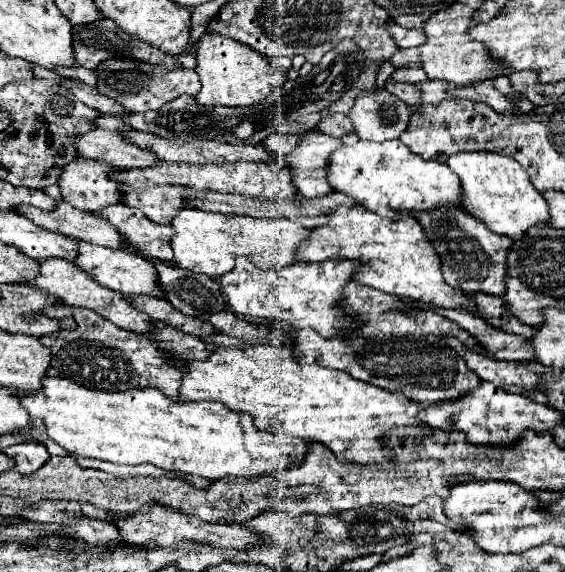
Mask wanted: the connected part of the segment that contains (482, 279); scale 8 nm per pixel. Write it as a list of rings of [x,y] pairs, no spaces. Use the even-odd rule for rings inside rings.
[[[453,209],[449,213],[429,211],[415,213],[415,219],[423,225],[429,241],[435,245],[443,261],[445,281],[453,287],[461,287],[467,293],[487,293],[487,295],[505,295],[505,277],[507,277],[507,253],[513,245],[513,239],[493,233],[483,221]]]

